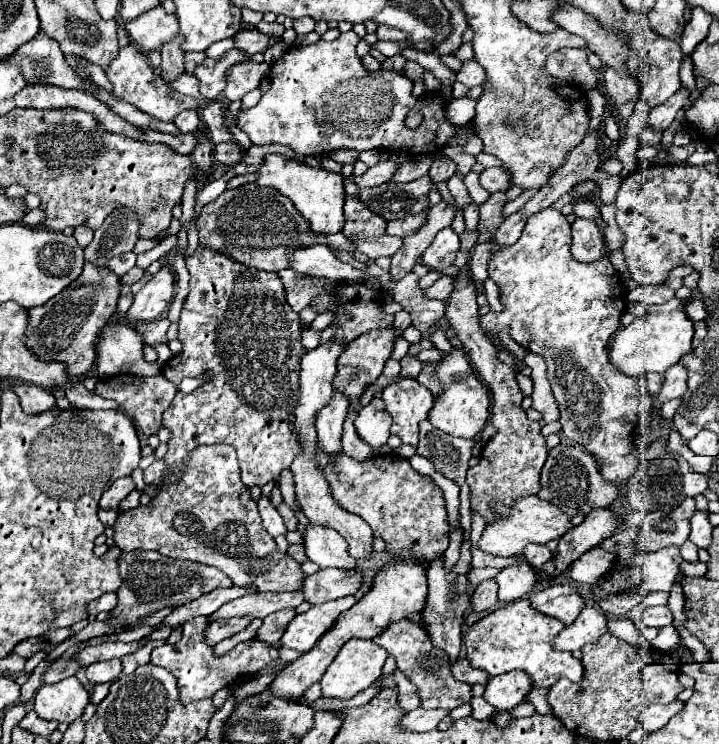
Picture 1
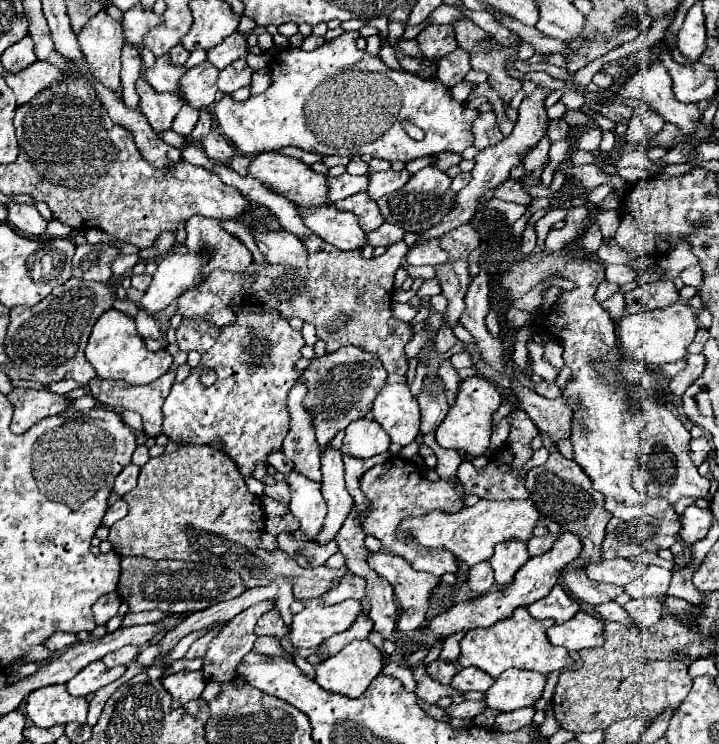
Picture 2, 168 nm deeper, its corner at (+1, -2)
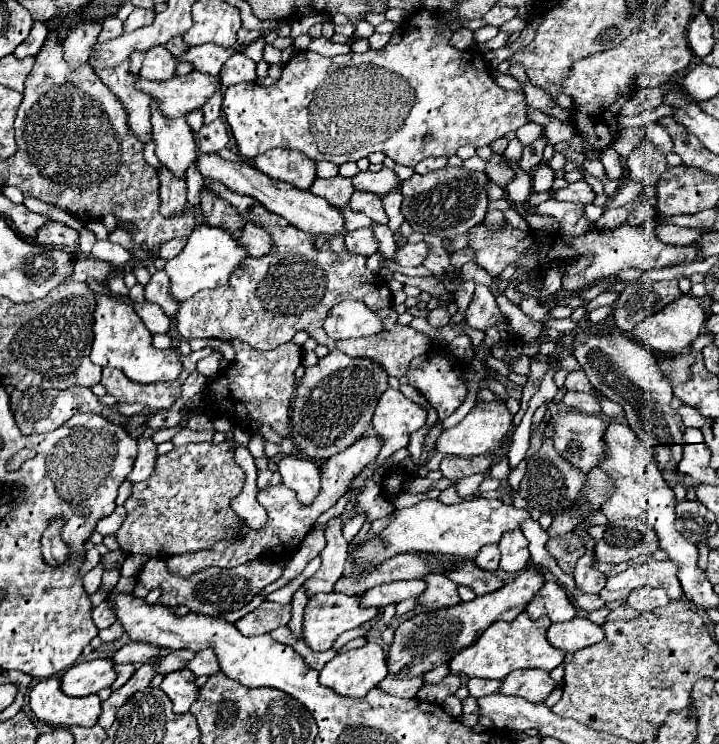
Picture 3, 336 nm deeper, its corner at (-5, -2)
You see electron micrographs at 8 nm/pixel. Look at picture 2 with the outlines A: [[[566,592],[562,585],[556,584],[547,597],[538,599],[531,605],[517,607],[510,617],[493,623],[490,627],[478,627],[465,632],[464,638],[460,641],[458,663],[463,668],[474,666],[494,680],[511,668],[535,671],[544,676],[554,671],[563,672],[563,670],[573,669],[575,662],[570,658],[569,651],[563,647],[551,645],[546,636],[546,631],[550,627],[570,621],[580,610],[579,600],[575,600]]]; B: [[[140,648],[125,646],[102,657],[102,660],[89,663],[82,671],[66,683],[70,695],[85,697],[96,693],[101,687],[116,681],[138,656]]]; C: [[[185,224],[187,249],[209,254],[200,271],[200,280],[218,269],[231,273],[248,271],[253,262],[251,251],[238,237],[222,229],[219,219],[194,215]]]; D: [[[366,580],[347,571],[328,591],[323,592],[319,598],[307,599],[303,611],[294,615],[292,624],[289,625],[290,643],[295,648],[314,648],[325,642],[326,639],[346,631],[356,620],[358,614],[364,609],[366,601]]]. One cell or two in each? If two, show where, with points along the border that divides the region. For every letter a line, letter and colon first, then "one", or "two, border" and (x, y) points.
A: two, border (527, 606), (526, 609), (535, 618), (551, 618), (555, 623)
B: two, border (100, 660), (109, 667), (125, 666)
C: one
D: two, border (320, 598), (327, 605), (347, 598), (353, 598), (362, 602)

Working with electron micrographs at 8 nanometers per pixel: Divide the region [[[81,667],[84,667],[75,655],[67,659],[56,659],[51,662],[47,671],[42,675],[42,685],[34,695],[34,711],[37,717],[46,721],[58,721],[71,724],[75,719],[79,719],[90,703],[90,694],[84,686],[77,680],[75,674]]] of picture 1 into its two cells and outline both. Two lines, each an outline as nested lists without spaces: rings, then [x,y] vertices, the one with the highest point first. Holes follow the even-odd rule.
[[[75,655],[67,657],[67,659],[53,660],[47,671],[42,675],[42,684],[52,685],[67,677],[75,676],[81,667],[84,666],[76,659]]]
[[[71,676],[52,685],[42,684],[34,695],[34,711],[40,719],[71,724],[83,715],[89,699],[81,682]]]

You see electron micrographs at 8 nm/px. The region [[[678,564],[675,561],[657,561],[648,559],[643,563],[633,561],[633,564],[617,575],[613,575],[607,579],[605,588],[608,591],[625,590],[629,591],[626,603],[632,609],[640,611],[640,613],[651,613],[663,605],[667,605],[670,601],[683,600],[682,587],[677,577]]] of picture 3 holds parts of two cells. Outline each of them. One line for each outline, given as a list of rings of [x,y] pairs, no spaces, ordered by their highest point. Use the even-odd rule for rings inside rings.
[[[648,559],[643,563],[633,564],[617,575],[607,579],[608,591],[631,591],[642,587],[666,590],[670,601],[683,600],[682,587],[677,577],[678,564],[675,561],[657,561]]]
[[[642,587],[629,591],[626,603],[640,613],[651,613],[670,602],[666,590],[661,588]]]

